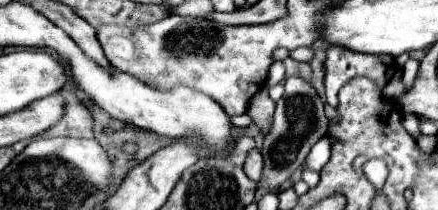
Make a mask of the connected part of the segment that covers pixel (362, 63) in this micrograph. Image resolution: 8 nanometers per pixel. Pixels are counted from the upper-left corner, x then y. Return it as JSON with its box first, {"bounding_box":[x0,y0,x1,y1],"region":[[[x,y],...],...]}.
{"bounding_box":[324,46,396,106],"region":[[[330,46],[326,50],[324,68],[326,68],[326,76],[324,76],[326,100],[330,106],[336,106],[338,104],[336,94],[348,80],[352,80],[354,76],[366,76],[376,84],[384,86],[392,78],[392,72],[396,72],[396,62],[392,70],[390,56],[358,54],[340,46]]]}

